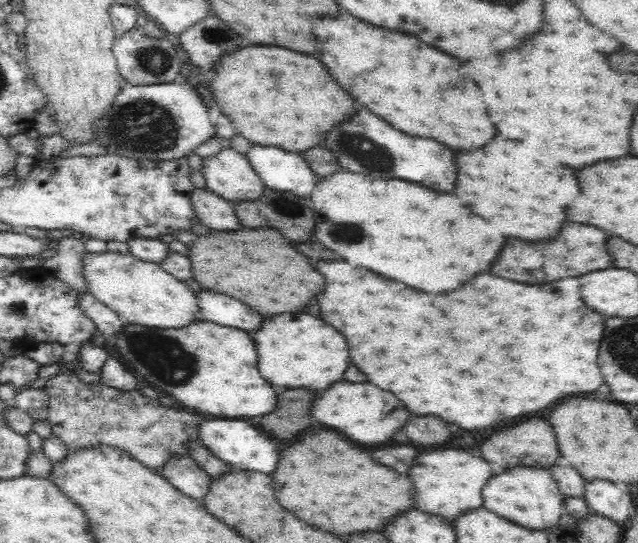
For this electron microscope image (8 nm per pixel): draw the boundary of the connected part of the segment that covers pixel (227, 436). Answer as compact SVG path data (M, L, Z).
M212 419L197 425L199 444L208 449L214 457L236 470L270 473L278 459L276 447L256 429L240 419Z

